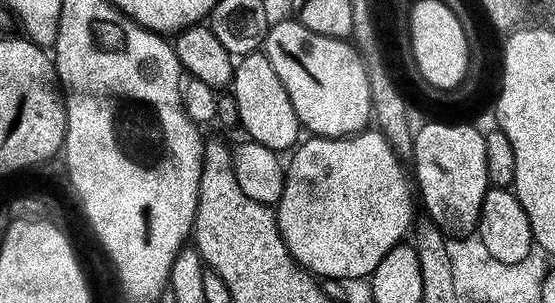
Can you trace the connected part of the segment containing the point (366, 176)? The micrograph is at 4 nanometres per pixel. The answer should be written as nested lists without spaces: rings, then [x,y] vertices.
[[[365,129],[356,135],[343,135],[337,139],[325,135],[306,139],[291,152],[292,160],[287,160],[285,187],[274,207],[282,241],[295,263],[321,280],[367,280],[372,271],[378,269],[382,257],[409,238],[413,220],[418,215],[409,172],[408,175],[404,172],[405,164],[377,129]]]

